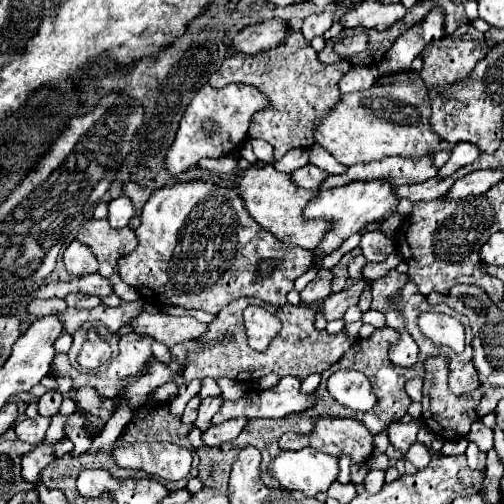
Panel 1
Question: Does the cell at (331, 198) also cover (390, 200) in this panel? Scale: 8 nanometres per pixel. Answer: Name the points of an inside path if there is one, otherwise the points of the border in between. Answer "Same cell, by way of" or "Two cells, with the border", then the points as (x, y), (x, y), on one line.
Same cell, by way of (360, 203)

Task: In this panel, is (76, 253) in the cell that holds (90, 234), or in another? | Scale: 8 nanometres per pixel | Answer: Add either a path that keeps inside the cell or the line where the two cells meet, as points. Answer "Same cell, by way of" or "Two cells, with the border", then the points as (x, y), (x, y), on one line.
Two cells, with the border (76, 240), (80, 241), (80, 243), (83, 243), (84, 245), (87, 245), (92, 250), (92, 253), (96, 256), (96, 259), (99, 263), (98, 272)

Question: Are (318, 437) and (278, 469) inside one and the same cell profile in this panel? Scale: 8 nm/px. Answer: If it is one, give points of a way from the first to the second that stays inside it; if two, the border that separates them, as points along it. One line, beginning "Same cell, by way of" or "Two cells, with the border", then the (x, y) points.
Two cells, with the border (281, 450), (297, 451), (305, 448), (305, 446), (307, 445), (312, 446), (314, 449), (317, 449), (318, 451), (327, 454), (332, 454), (339, 460)

